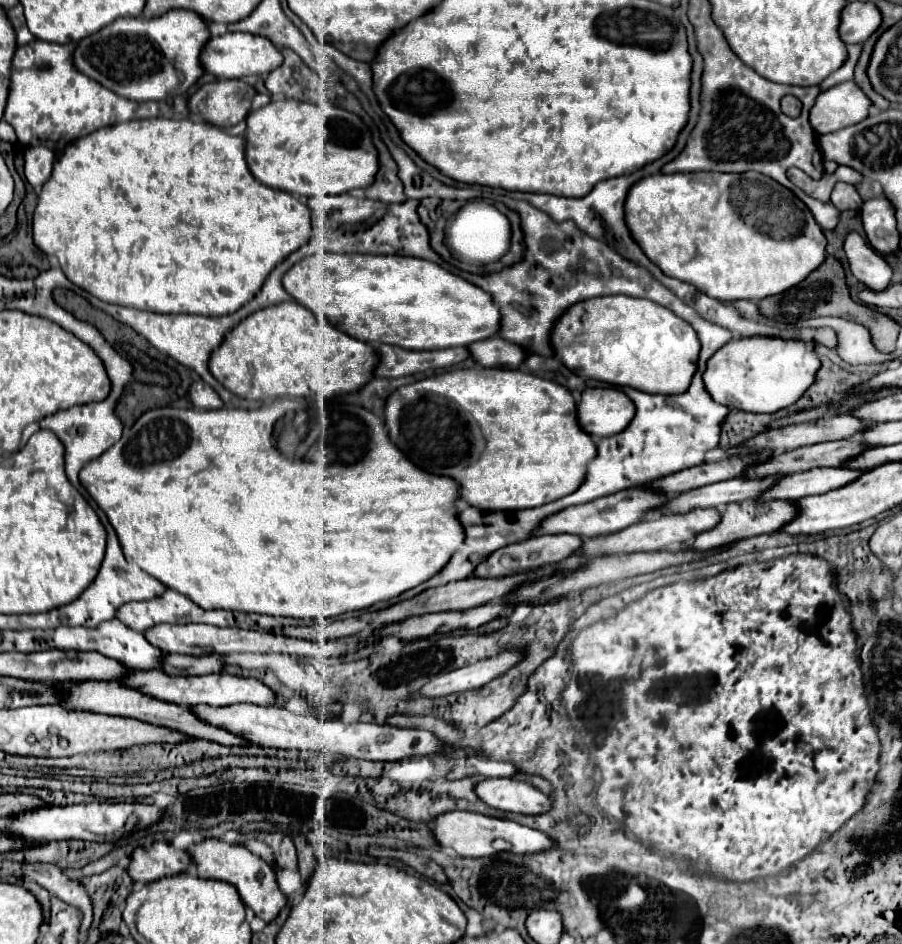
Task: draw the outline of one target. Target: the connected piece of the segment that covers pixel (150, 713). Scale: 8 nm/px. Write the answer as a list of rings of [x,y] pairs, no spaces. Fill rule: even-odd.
[[[65,682],[61,688],[67,690],[67,696],[63,698],[63,704],[67,704],[73,710],[127,716],[127,718],[135,718],[135,720],[141,720],[141,722],[167,726],[167,728],[173,728],[173,730],[179,730],[179,732],[187,734],[187,736],[195,736],[195,738],[201,738],[201,740],[207,740],[207,742],[217,742],[221,746],[243,746],[243,748],[255,746],[253,742],[247,742],[245,738],[239,738],[235,734],[227,734],[227,730],[219,730],[217,726],[207,726],[207,722],[203,722],[201,718],[195,718],[195,714],[191,714],[189,708],[151,698],[147,694],[139,694],[139,690],[131,690],[129,686],[123,686],[119,682],[81,682],[81,684]]]

